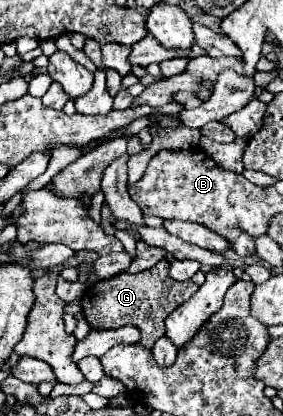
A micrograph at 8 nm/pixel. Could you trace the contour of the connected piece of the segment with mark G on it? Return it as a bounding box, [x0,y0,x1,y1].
[82,261,198,347]

